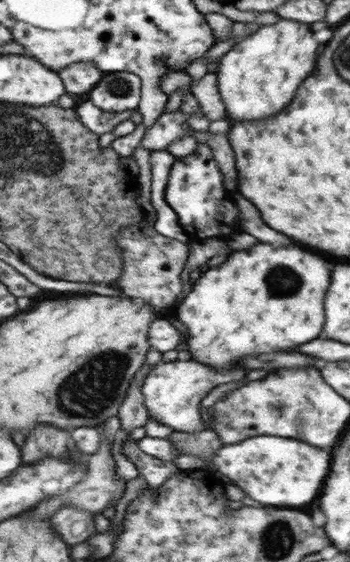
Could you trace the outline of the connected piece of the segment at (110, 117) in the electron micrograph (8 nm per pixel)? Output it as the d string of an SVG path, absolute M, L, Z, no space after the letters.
M87 101L87 103L83 103L83 105L79 107L78 114L81 122L83 122L93 134L103 135L104 133L113 133L113 130L115 130L119 124L130 120L135 111L138 111L138 109L109 114L100 107L97 107L97 105L93 105L92 101Z

